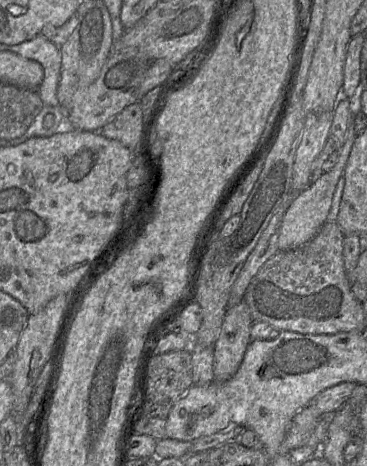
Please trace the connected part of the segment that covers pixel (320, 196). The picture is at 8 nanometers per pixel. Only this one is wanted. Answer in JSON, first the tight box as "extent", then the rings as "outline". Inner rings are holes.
{"extent":[277,154,346,251],"outline":[[[339,154],[336,164],[329,172],[322,174],[317,180],[312,181],[308,187],[295,195],[280,224],[277,240],[278,251],[300,248],[316,236],[327,221],[336,185],[343,175],[346,165],[344,154]]]}

